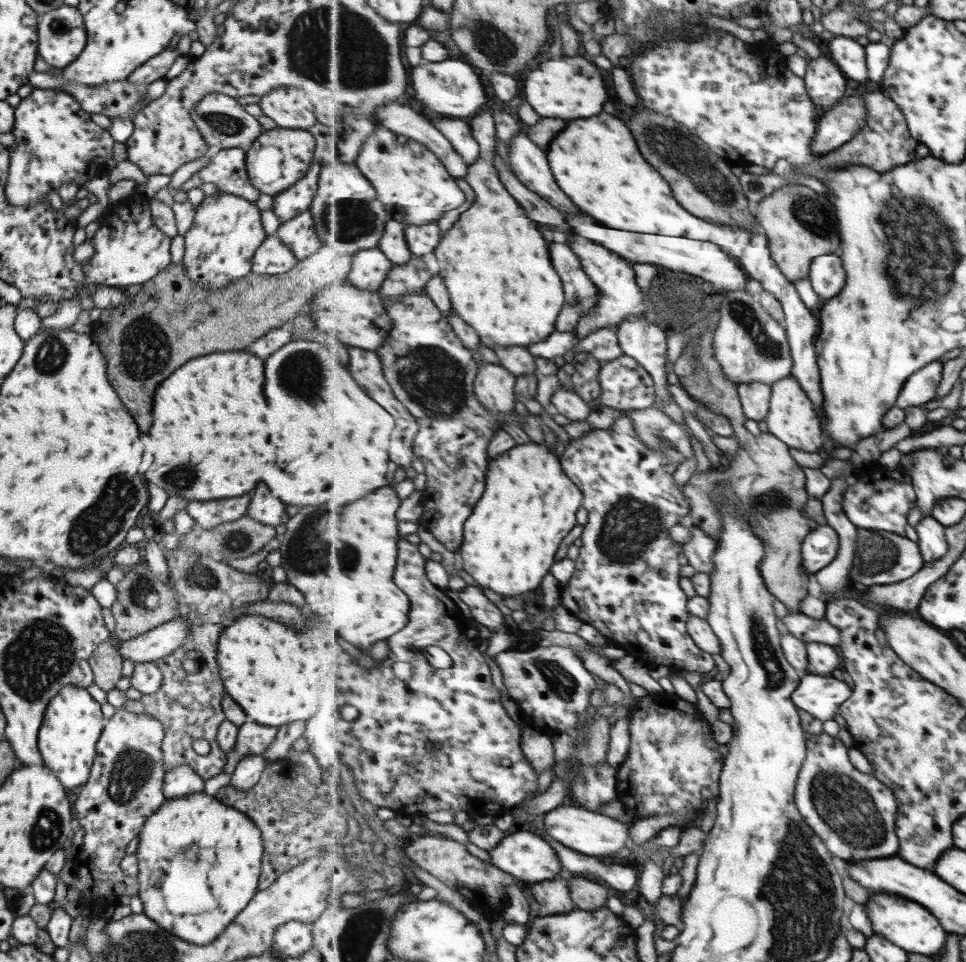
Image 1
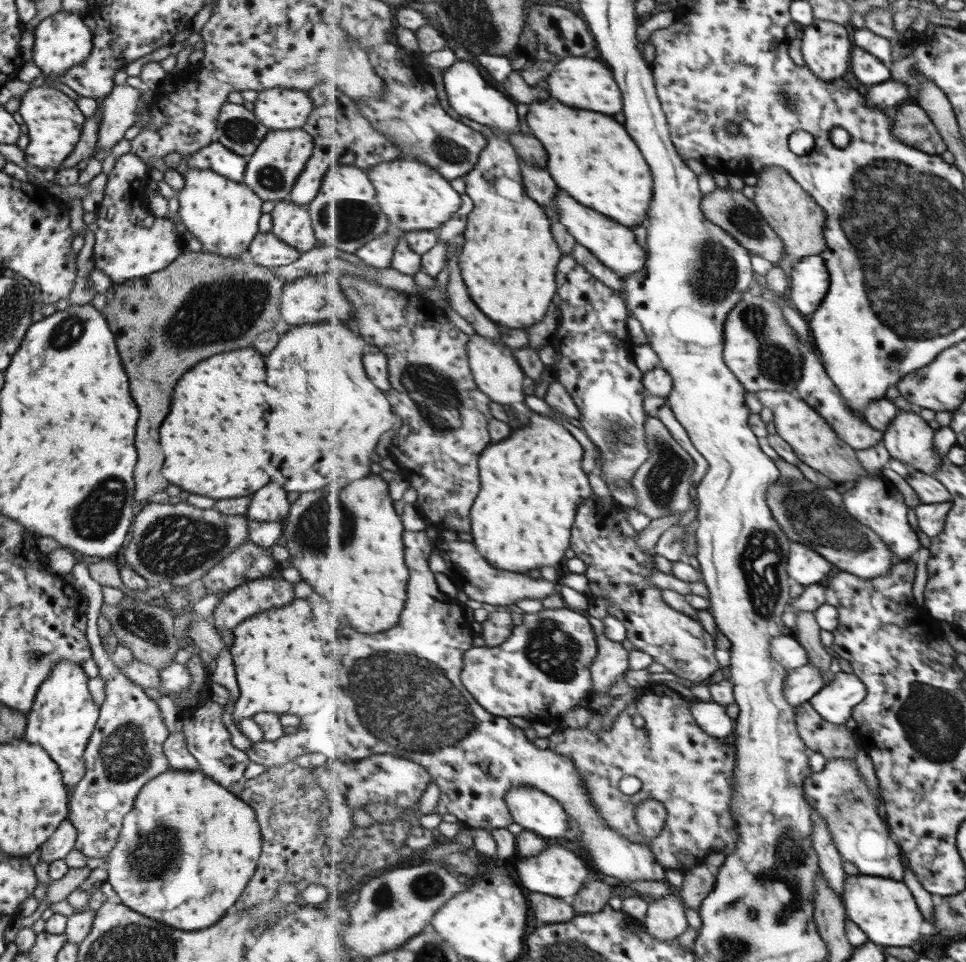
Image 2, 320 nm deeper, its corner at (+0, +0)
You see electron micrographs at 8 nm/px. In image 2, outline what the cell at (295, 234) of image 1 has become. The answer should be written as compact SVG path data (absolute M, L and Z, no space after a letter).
M283 199L276 201L271 216L270 231L286 245L299 253L317 246L311 222L305 206L299 206Z

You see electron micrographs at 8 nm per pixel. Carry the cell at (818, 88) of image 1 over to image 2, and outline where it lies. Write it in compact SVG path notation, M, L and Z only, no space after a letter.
M816 18L803 30L801 37L806 65L819 78L831 82L849 70L854 46L847 24Z

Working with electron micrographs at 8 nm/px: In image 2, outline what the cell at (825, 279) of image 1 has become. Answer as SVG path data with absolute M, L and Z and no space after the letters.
M821 255L802 258L788 268L791 286L787 301L801 314L811 316L829 293L830 270Z

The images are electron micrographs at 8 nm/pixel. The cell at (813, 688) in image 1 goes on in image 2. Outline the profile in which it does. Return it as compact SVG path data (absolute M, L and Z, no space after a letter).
M838 672L831 684L825 685L825 688L811 699L811 704L815 710L833 724L845 724L849 718L853 717L854 709L868 697L868 686L855 674L847 672Z

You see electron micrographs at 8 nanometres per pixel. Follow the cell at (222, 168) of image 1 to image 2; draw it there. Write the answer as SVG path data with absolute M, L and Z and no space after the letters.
M214 138L205 148L185 158L187 168L209 169L231 180L241 183L245 170L245 158L224 148Z

